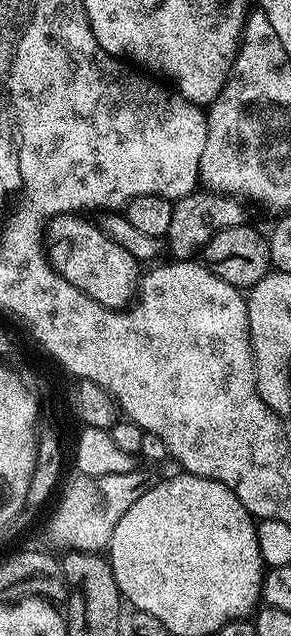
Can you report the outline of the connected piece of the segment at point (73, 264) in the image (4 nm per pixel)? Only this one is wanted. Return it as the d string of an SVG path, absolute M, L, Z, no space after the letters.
M78 214L56 216L50 221L44 243L50 265L76 290L88 294L100 306L125 309L135 299L140 283L140 262L120 246L101 227L89 224L89 219Z

